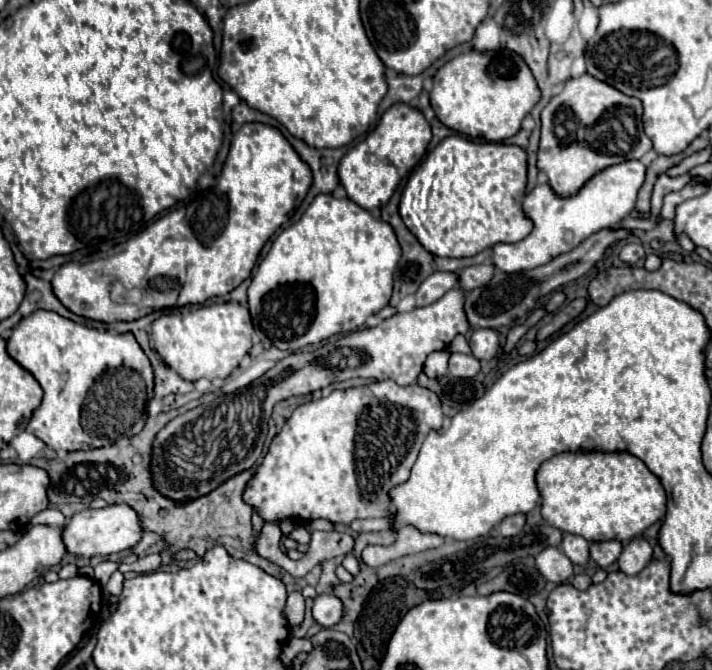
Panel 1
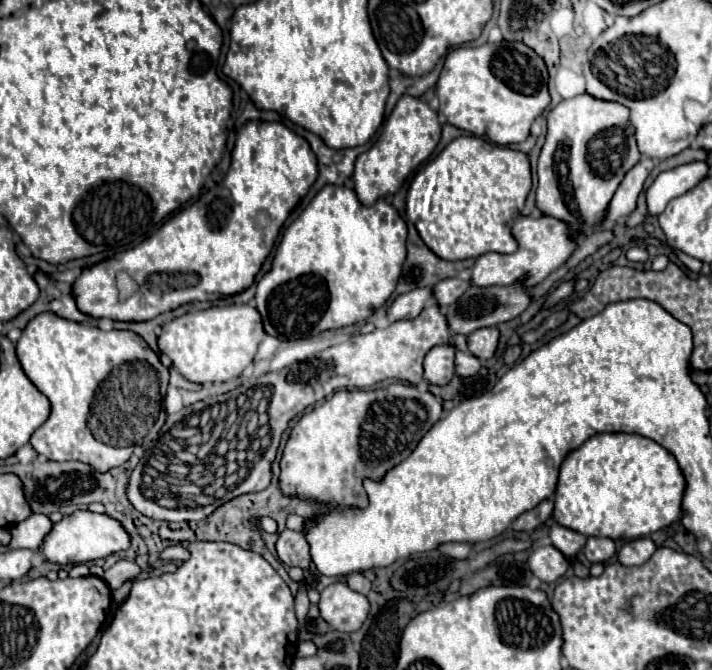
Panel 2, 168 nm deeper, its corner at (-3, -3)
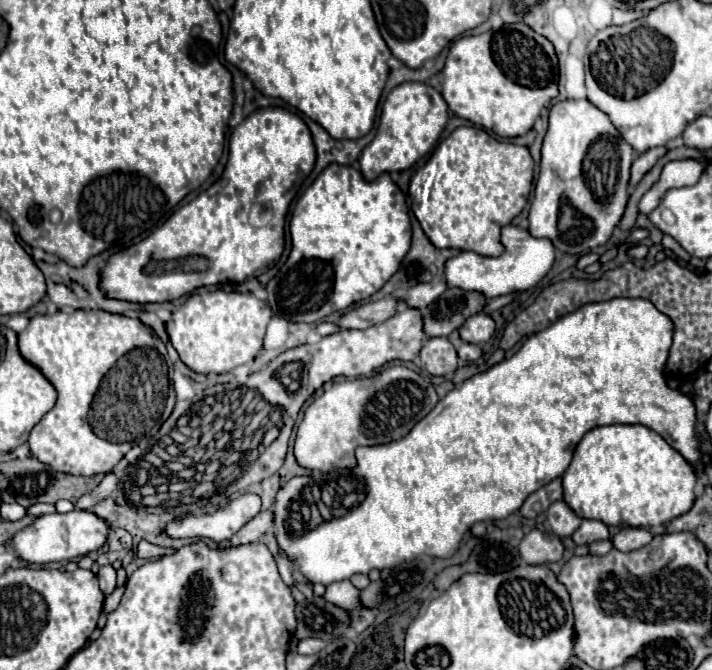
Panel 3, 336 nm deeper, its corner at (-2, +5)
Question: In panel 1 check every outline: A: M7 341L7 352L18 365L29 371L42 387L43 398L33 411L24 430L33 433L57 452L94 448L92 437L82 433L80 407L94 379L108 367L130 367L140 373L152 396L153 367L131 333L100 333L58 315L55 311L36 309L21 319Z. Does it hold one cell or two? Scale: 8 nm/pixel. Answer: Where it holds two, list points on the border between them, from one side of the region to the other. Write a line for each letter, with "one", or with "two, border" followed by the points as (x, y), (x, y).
A: one

